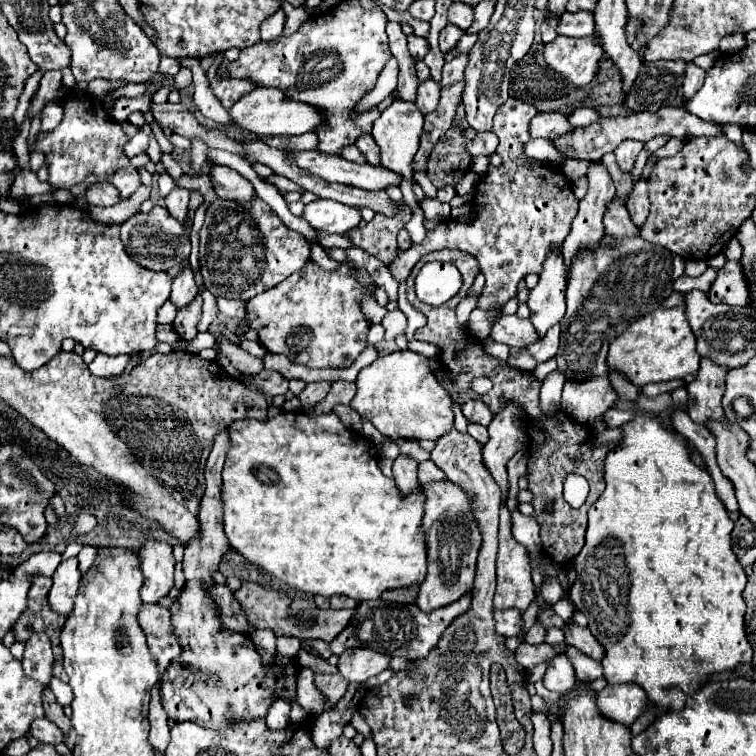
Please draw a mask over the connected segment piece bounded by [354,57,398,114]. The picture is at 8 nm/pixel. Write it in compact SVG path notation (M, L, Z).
M395 57L391 58L385 65L375 88L366 93L355 107L354 114L367 111L378 105L390 93L396 90L398 77L397 60Z

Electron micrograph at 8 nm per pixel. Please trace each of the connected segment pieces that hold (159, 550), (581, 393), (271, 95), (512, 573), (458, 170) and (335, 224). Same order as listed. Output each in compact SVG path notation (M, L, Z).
M147 540L137 548L137 556L141 560L139 568L145 576L141 598L143 602L153 604L173 588L173 548L163 540Z
M605 374L601 378L593 378L583 384L565 382L561 410L569 414L569 418L591 426L595 418L603 416L605 410L613 406L615 400L617 400L617 394L611 388L609 376Z
M255 88L253 92L245 94L229 110L229 114L233 122L261 136L267 136L267 134L269 136L297 136L297 134L317 130L317 124L321 124L321 112L317 112L317 108L309 108L309 104L283 98L283 92L279 88Z
M501 502L501 524L499 524L499 554L497 554L497 592L495 592L495 610L505 608L519 608L521 612L527 610L527 606L535 598L535 586L531 582L531 562L529 552L525 546L521 546L513 534L511 534L511 512L505 502Z
M459 104L453 126L443 134L443 138L435 144L429 156L427 176L435 188L455 188L461 182L461 178L471 170L469 166L473 158L467 154L467 142L473 134L477 132L467 124L465 108L463 104Z
M321 198L305 204L301 218L307 220L315 230L329 234L345 234L349 228L355 228L361 222L361 214L355 208Z

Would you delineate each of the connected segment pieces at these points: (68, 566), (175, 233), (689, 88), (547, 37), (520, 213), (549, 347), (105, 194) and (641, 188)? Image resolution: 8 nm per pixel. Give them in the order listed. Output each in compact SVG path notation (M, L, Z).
M77 558L61 562L57 572L53 574L53 586L47 596L53 612L61 616L69 616L69 612L73 612L73 600L77 596L79 584L81 584L81 574L77 568Z
M153 206L149 214L139 212L133 218L125 220L121 224L121 240L125 244L125 252L137 264L151 270L167 270L171 266L177 266L191 252L191 242L183 236L183 224L179 220L173 220L171 214L161 206Z
M693 62L687 64L685 68L685 82L683 82L683 104L687 104L687 100L691 100L697 90L701 88L703 84L703 78L705 78L705 70L695 66Z
M547 16L543 20L543 26L541 26L541 38L543 42L551 42L555 36L557 36L557 22L559 22L559 16Z
M509 98L495 116L493 132L499 136L497 154L503 158L501 166L489 166L483 180L479 180L473 200L473 216L469 222L447 218L439 222L421 244L413 244L409 250L399 252L389 266L393 278L401 284L407 280L411 268L419 262L419 256L441 248L457 248L473 254L479 260L479 268L485 274L485 288L479 296L479 310L501 308L507 300L515 298L517 284L527 274L541 274L545 256L551 248L559 248L571 230L571 220L577 214L579 200L573 194L571 182L555 166L541 164L525 154L529 136L529 120L537 116L537 108Z
M557 324L547 332L547 336L541 342L533 342L533 344L529 344L525 348L511 348L511 354L527 352L537 362L545 362L545 360L549 360L549 358L553 358L557 354L557 350L559 350L559 334L561 334L561 328Z
M93 184L87 188L87 202L93 206L113 206L119 201L119 192L111 184Z
M641 178L635 186L633 186L633 192L629 194L629 200L627 200L627 210L631 214L631 220L641 226L649 214L649 196L647 196L647 190L649 190L649 180L647 178Z

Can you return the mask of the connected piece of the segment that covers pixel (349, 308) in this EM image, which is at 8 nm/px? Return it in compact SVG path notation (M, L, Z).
M307 260L305 268L301 268L301 272L291 274L287 280L283 280L283 282L277 284L275 288L261 292L261 294L257 294L255 298L251 298L251 300L247 302L247 322L249 322L251 328L255 328L255 330L259 332L259 342L261 342L269 352L273 352L273 354L285 354L291 362L295 362L295 364L303 364L303 366L309 366L309 368L347 368L347 366L351 366L351 364L357 360L357 356L367 348L369 322L367 322L367 318L363 316L363 312L361 312L361 300L363 300L365 294L375 292L375 288L377 288L377 286L365 288L365 286L355 278L353 268L351 268L349 262L339 262L339 268L337 268L337 270L327 272L327 270L323 270L319 264L315 264L313 260Z

